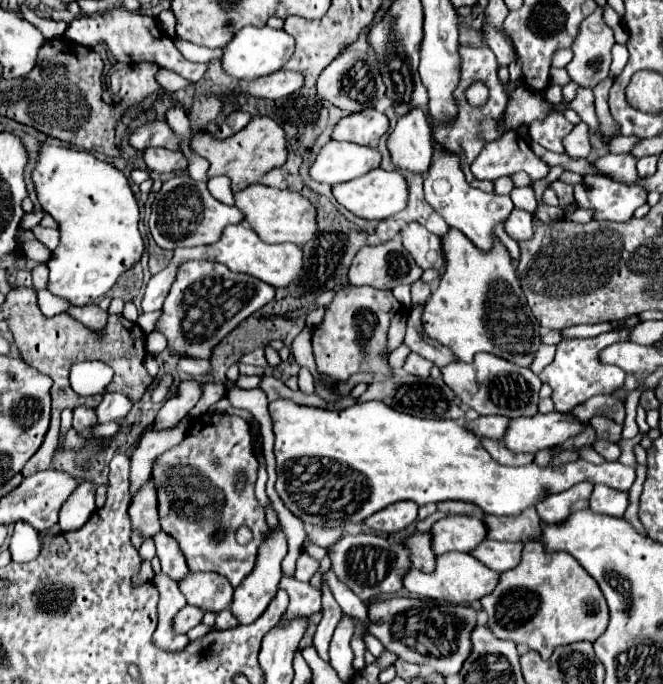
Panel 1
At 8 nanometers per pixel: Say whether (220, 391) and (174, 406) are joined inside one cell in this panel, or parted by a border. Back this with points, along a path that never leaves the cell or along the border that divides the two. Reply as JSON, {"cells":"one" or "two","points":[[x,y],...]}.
{"cells":"two","points":[[189,415],[190,410],[192,410],[192,408],[196,406],[198,400],[200,400],[200,398],[202,397],[201,383]]}

